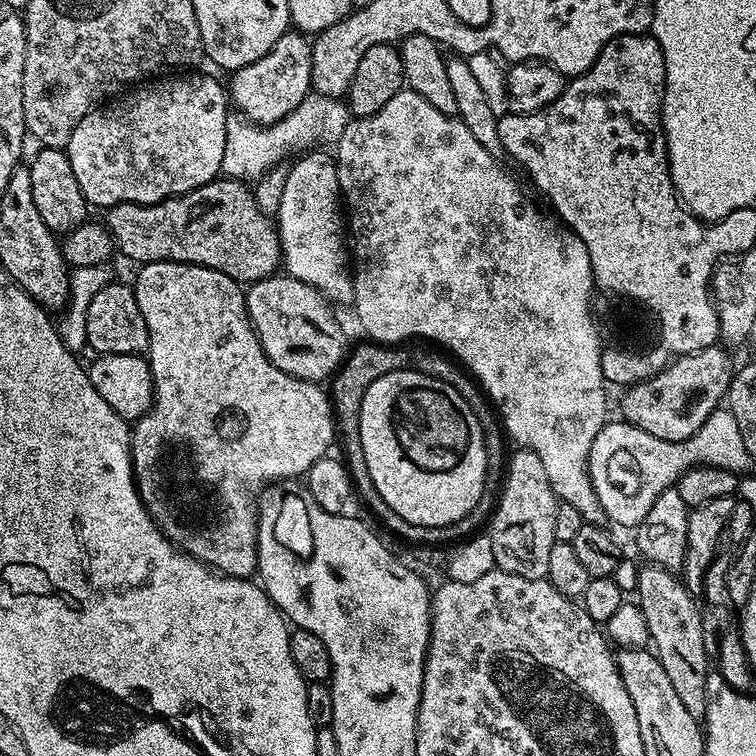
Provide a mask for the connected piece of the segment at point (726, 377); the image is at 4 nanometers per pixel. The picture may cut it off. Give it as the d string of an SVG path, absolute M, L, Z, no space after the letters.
M713 346L665 363L655 376L633 384L625 391L628 393L620 400L619 415L656 438L670 442L690 438L706 422L711 412L721 407L728 395L734 364L728 361L723 350L723 347Z

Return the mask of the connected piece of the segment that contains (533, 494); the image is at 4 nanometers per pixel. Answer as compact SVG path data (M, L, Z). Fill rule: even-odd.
M516 450L506 464L506 475L498 492L496 507L490 517L492 529L487 536L494 546L494 562L502 572L518 574L518 578L543 580L550 570L550 550L558 542L554 534L554 518L558 497L546 478L542 458L530 450Z

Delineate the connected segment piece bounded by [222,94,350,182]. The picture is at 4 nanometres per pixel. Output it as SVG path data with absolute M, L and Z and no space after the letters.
M317 94L307 96L291 114L276 124L261 126L243 118L229 119L226 126L226 150L222 158L223 175L233 180L253 182L291 152L299 153L313 146L335 145L346 130L349 119L350 109L343 99Z

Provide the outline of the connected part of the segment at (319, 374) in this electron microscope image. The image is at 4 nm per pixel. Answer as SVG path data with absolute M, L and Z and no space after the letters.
M273 274L247 285L246 299L256 337L278 370L300 380L324 382L340 367L346 355L344 328L336 321L333 305L324 293L293 276Z

